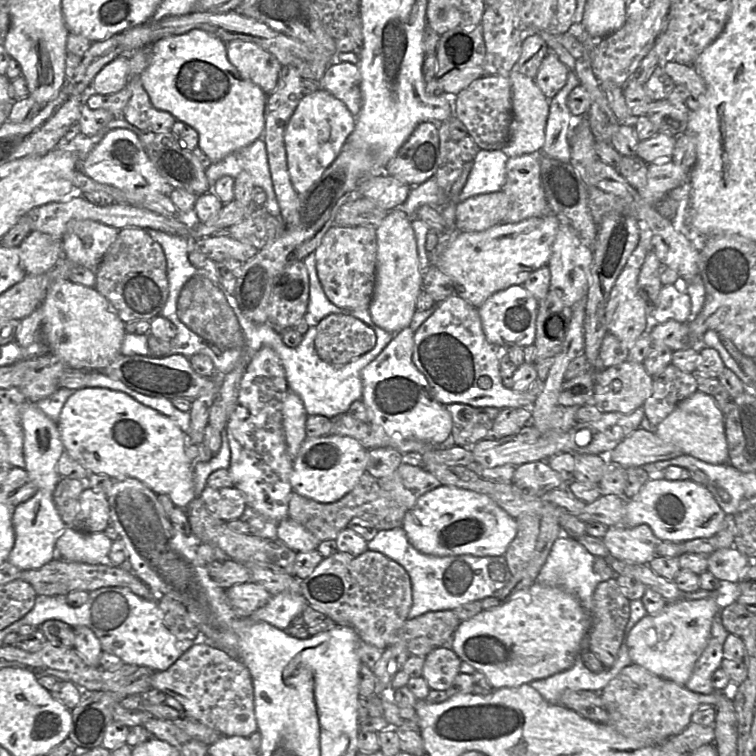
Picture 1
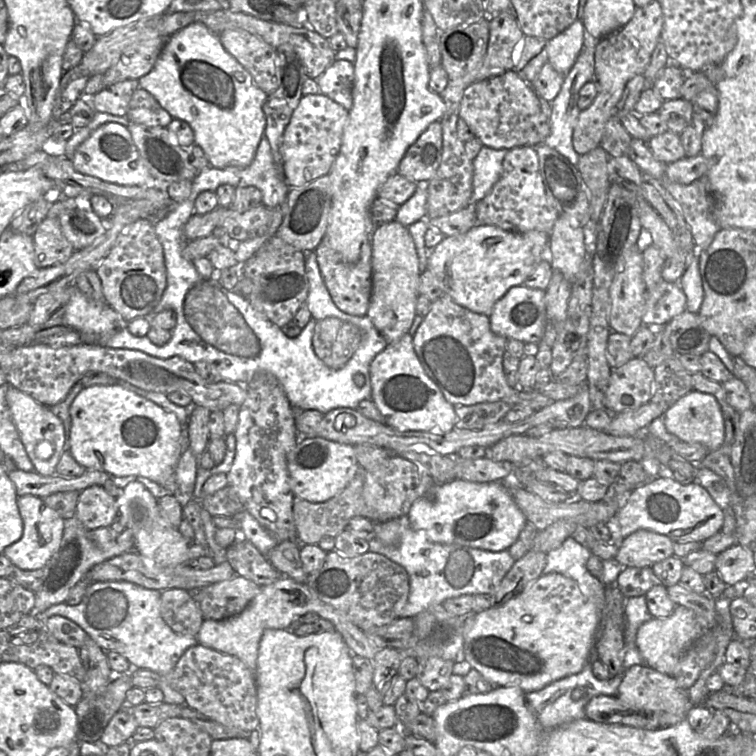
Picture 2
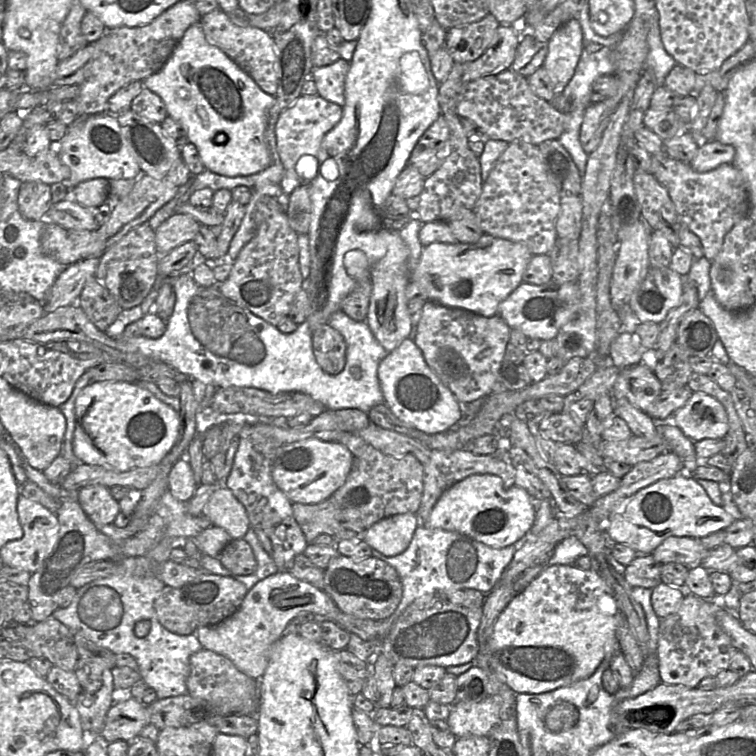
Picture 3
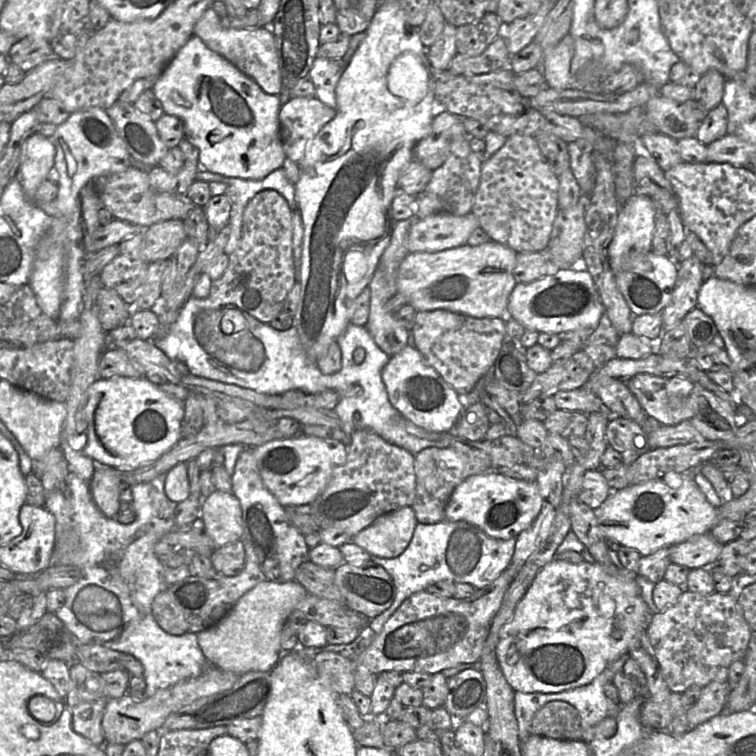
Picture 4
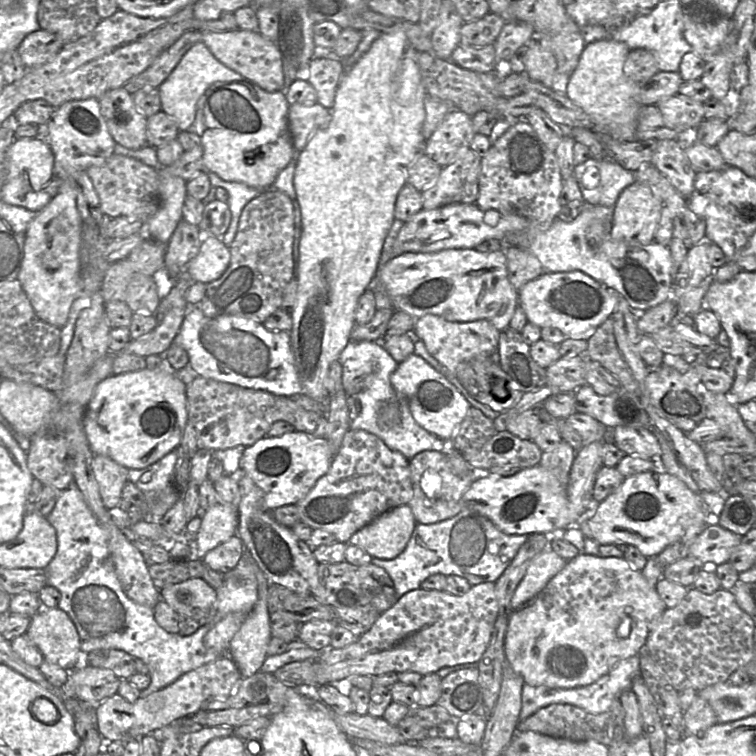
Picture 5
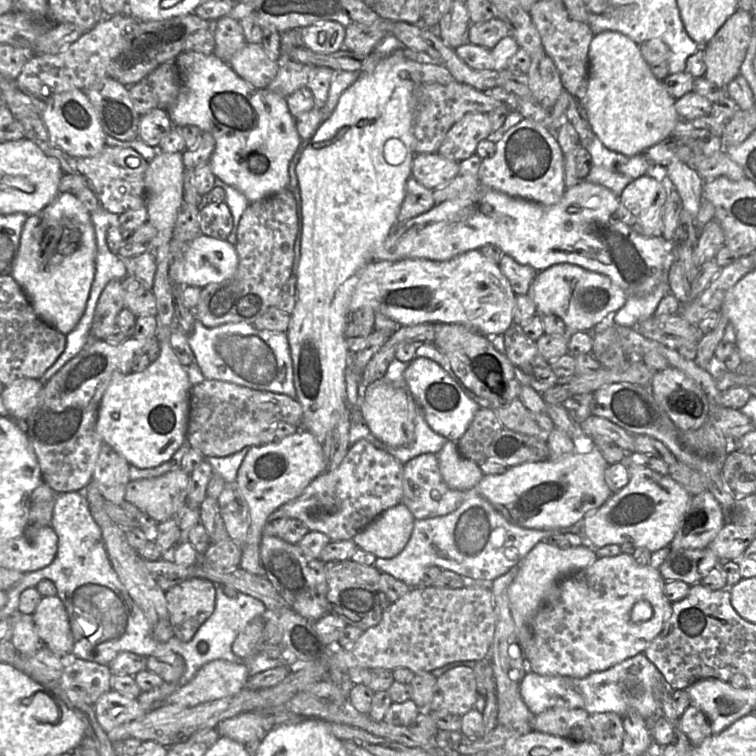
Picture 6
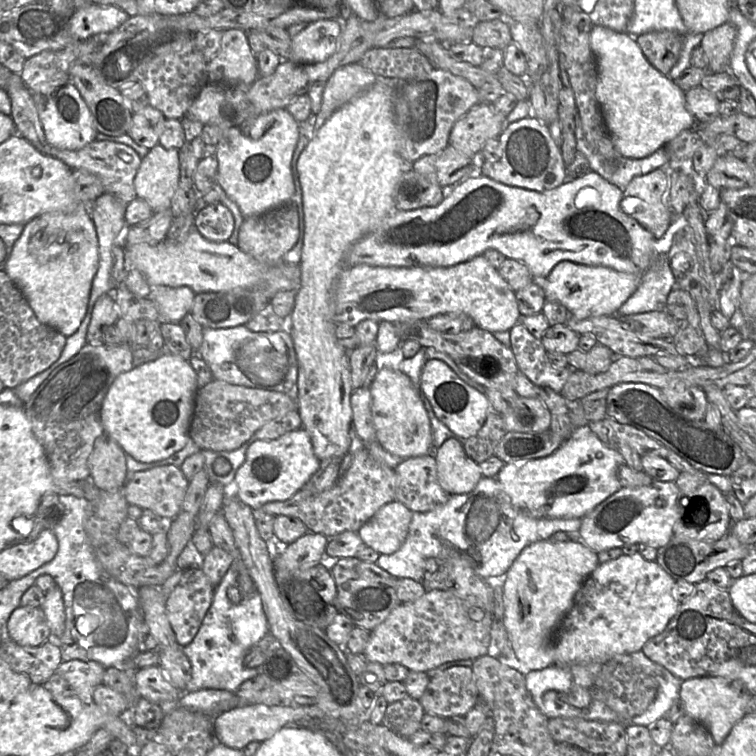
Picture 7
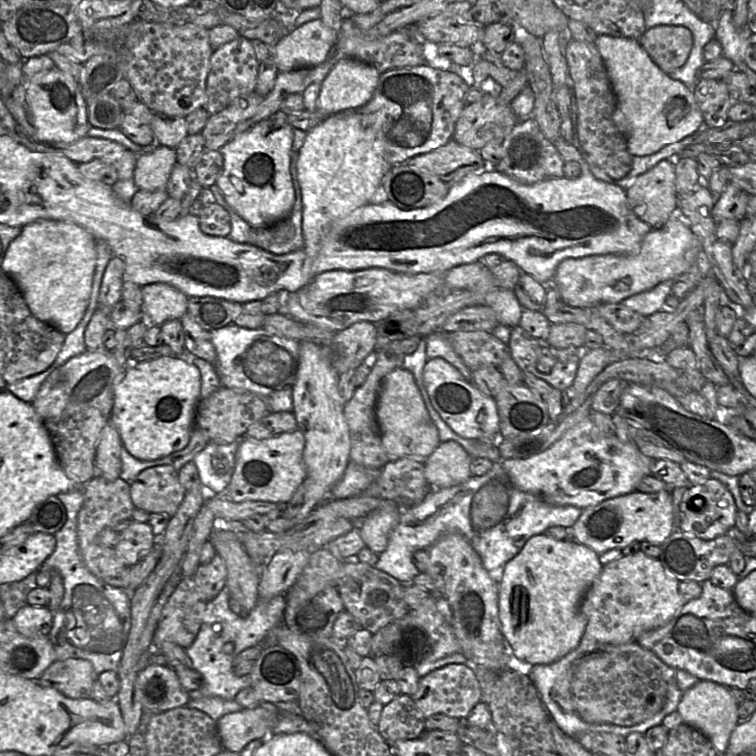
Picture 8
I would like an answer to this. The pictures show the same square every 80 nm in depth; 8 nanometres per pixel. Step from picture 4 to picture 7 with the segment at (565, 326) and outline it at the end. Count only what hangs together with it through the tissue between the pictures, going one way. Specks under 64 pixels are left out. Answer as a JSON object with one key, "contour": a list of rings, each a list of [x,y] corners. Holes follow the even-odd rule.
{"contour":[[[561,261],[554,266],[545,279],[535,279],[543,288],[546,300],[563,305],[578,319],[591,316],[616,315],[623,303],[636,291],[642,275],[619,272],[605,266],[588,266],[571,261]]]}

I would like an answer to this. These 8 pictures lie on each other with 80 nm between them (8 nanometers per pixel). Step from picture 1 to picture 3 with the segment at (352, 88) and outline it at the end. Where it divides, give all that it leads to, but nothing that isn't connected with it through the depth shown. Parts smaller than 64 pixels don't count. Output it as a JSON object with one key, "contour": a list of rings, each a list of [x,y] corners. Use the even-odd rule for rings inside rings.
{"contour":[[[339,58],[334,63],[313,67],[312,79],[317,88],[317,94],[332,103],[343,107],[345,104],[344,85],[350,67],[350,62]]]}

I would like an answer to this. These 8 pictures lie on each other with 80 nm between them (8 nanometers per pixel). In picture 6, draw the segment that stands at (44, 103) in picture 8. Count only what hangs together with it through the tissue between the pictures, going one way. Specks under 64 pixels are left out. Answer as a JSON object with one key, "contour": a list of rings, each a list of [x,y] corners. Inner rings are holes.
{"contour":[[[75,89],[55,95],[46,102],[41,118],[47,130],[50,143],[73,158],[95,156],[106,146],[106,133],[84,91]]]}

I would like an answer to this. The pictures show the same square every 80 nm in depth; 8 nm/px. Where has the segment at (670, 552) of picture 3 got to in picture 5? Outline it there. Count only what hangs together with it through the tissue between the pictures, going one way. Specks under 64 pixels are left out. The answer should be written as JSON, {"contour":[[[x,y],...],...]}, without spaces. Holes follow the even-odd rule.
{"contour":[[[718,524],[708,525],[690,546],[688,556],[698,559],[706,567],[718,566],[729,561],[741,540],[741,535]]]}

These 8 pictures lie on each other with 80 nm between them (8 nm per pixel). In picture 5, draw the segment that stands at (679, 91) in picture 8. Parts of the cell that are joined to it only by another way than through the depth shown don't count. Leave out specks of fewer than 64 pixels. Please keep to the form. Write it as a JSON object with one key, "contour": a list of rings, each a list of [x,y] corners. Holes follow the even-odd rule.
{"contour":[[[598,40],[587,44],[566,89],[568,98],[597,122],[596,128],[590,130],[608,133],[614,139],[633,137],[641,108],[641,85],[624,73],[624,63],[629,53],[626,43],[615,40]]]}

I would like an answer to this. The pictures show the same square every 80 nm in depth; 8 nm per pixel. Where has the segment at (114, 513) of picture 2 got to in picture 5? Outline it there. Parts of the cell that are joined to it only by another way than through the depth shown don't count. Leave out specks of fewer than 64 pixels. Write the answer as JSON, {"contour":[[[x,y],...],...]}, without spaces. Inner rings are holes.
{"contour":[[[94,455],[92,469],[104,506],[109,511],[117,509],[123,486],[128,481],[128,469],[109,457]]]}

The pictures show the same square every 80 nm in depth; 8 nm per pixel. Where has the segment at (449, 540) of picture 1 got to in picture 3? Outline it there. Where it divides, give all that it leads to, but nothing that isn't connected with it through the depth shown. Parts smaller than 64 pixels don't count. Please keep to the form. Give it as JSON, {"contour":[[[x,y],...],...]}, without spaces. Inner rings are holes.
{"contour":[[[476,474],[446,489],[431,510],[427,521],[422,524],[429,528],[459,532],[492,548],[503,548],[515,544],[529,532],[535,521],[535,514],[534,500],[523,488],[507,486],[500,476]]]}

